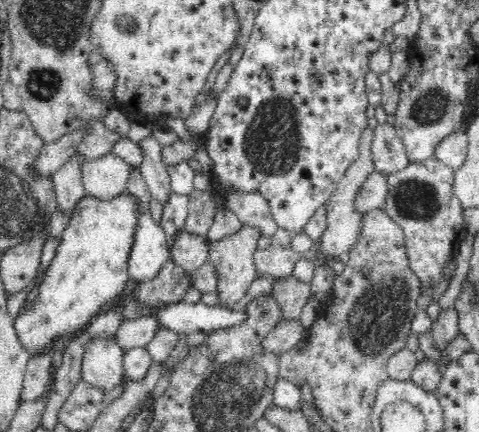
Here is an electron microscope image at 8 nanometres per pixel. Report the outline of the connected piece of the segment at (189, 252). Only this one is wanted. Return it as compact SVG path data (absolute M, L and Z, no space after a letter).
M185 229L175 232L174 241L170 247L170 255L170 260L182 268L188 286L193 286L189 274L195 272L203 263L210 262L201 238L197 238L197 234L189 233Z

